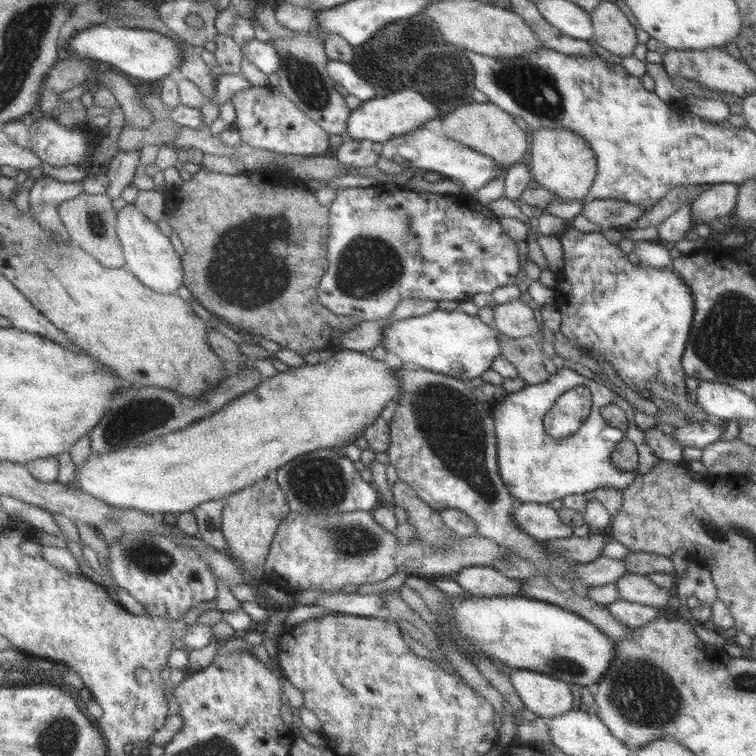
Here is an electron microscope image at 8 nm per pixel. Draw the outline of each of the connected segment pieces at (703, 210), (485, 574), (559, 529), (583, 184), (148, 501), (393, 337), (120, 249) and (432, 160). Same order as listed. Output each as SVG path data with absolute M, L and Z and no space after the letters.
M711 185L691 202L694 223L708 223L715 217L728 216L735 210L737 185Z
M476 566L455 574L457 582L474 597L522 594L523 582L495 566Z
M522 503L515 510L515 520L520 530L540 541L564 538L572 535L573 528L566 526L559 517L558 511L547 504Z
M542 128L532 137L530 170L542 188L553 192L559 200L570 202L590 198L590 187L598 176L595 152L574 130Z
M343 349L334 358L324 362L320 365L305 364L302 367L290 368L288 371L278 372L276 376L264 379L263 383L247 392L245 395L238 397L231 404L228 404L224 409L218 410L212 418L205 418L197 421L194 425L185 430L174 431L167 436L160 436L153 441L146 442L140 446L133 446L119 450L118 452L111 452L110 454L93 454L90 462L78 466L76 469L76 482L80 488L86 492L93 494L96 498L113 504L114 506L121 506L122 508L135 508L144 512L159 514L159 513L179 513L180 516L185 512L192 512L198 508L198 505L203 505L205 502L211 500L218 500L221 498L230 497L241 490L250 488L258 484L260 481L266 480L274 470L284 468L290 462L295 461L304 454L310 454L318 449L327 449L328 447L342 447L350 446L360 438L364 437L368 430L371 429L376 422L379 421L381 413L384 408L401 397L403 393L403 386L401 380L397 378L397 370L400 366L390 366L388 362L376 360L372 358L369 352L359 352L356 350Z
M436 310L427 316L418 316L394 322L387 328L383 345L395 353L404 364L415 365L448 376L469 380L483 376L493 368L496 358L504 356L496 325L488 325L480 316L463 310Z
M84 193L60 205L63 221L71 230L73 242L93 254L102 264L112 268L128 267L122 239L118 232L119 212L114 208L114 199L106 194Z
M428 121L419 129L411 133L388 140L382 146L381 155L395 160L403 165L415 166L418 169L426 169L442 173L454 182L459 182L467 187L467 194L474 196L480 188L484 188L490 180L498 178L502 174L502 164L491 158L490 155L482 154L466 144L451 139L437 126L432 126L433 121Z

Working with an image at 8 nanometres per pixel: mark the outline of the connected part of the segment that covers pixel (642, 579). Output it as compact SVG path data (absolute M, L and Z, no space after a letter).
M626 573L616 580L618 596L628 602L638 602L640 604L653 606L660 609L666 606L668 600L676 595L670 590L658 587L646 575Z

